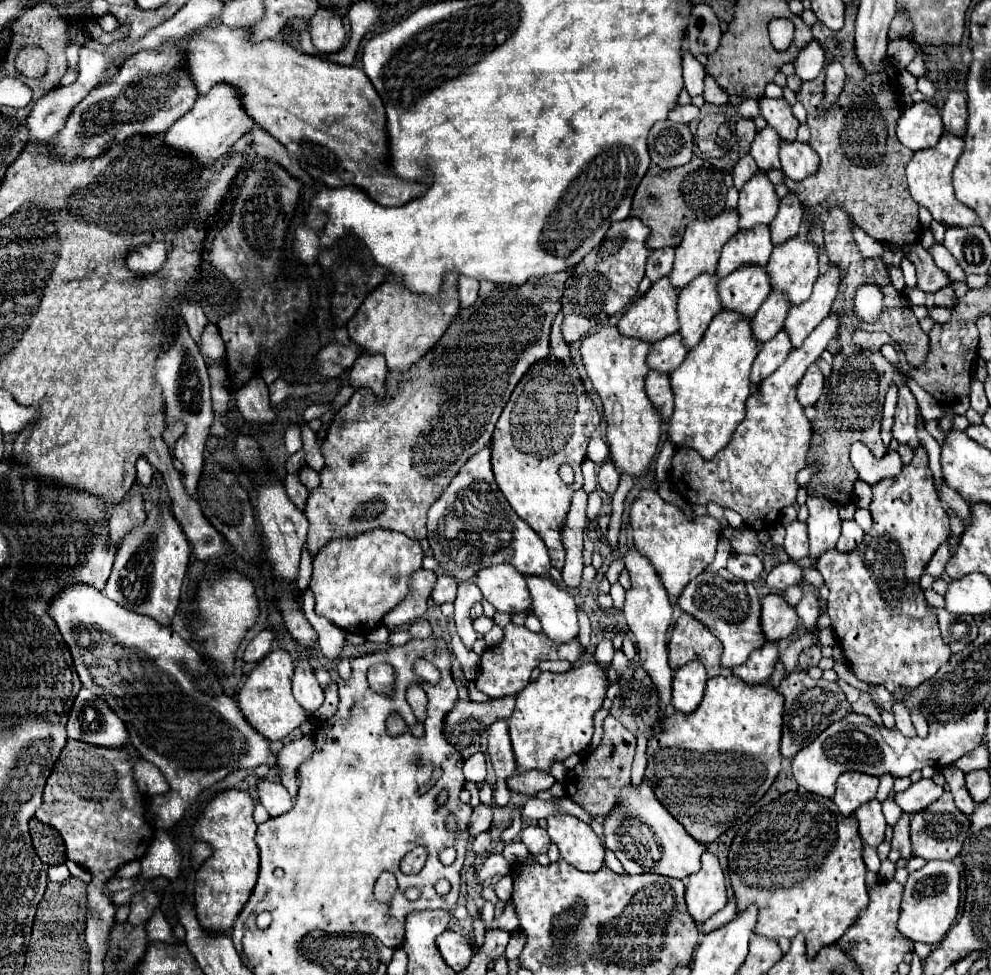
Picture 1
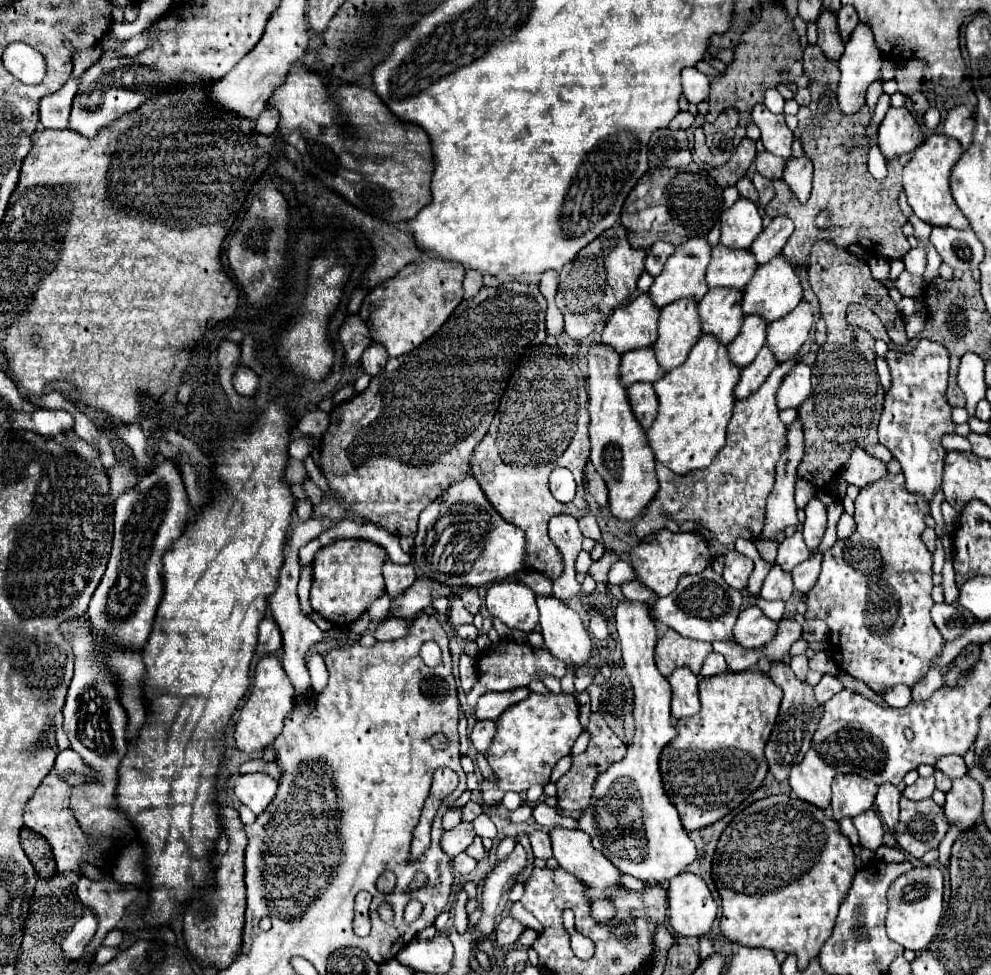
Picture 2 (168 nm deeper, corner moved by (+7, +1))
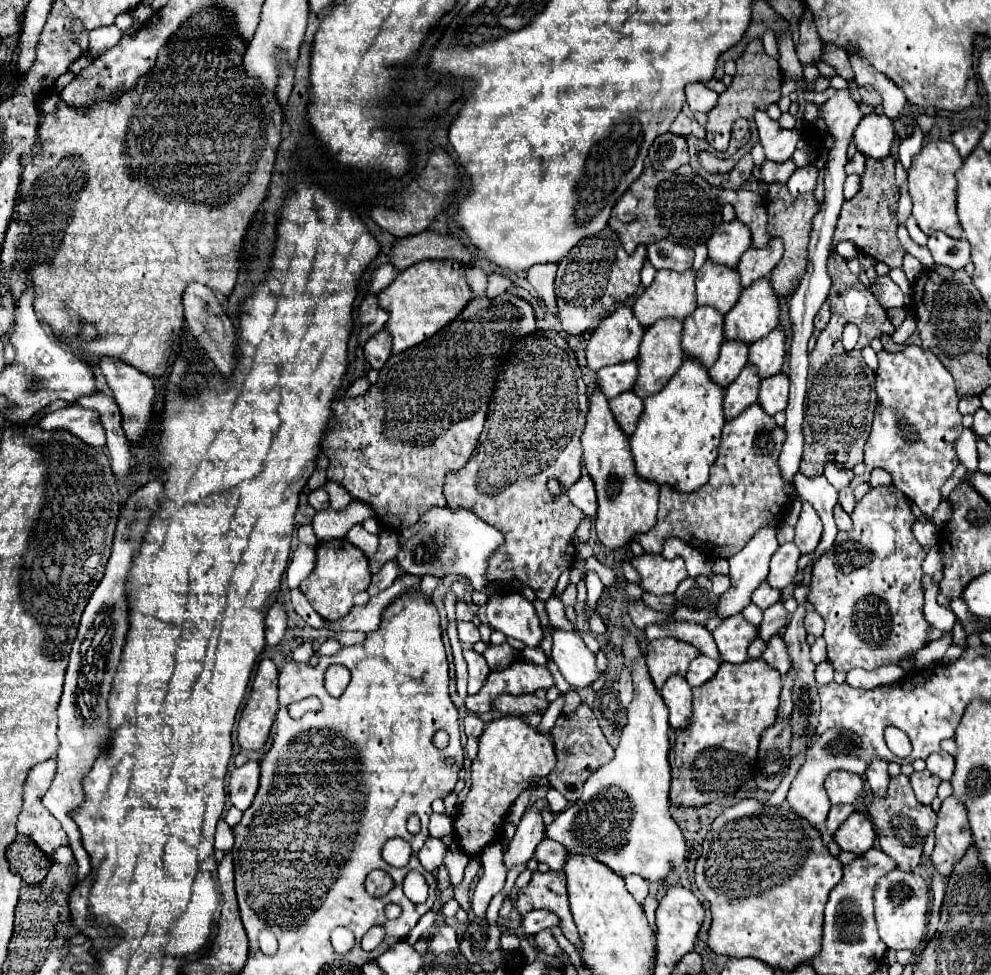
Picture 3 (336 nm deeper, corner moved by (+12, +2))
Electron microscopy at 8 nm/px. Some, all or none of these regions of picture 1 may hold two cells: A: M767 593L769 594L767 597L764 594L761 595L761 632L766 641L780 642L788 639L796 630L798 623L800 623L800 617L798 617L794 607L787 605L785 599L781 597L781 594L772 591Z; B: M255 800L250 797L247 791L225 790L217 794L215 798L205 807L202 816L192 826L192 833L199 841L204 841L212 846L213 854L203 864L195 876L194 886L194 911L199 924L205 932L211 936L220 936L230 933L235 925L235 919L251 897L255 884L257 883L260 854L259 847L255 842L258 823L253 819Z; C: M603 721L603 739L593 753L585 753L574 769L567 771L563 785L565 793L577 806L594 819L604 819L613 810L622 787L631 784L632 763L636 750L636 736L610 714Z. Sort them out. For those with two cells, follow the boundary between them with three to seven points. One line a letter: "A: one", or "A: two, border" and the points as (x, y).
A: one
B: one
C: one

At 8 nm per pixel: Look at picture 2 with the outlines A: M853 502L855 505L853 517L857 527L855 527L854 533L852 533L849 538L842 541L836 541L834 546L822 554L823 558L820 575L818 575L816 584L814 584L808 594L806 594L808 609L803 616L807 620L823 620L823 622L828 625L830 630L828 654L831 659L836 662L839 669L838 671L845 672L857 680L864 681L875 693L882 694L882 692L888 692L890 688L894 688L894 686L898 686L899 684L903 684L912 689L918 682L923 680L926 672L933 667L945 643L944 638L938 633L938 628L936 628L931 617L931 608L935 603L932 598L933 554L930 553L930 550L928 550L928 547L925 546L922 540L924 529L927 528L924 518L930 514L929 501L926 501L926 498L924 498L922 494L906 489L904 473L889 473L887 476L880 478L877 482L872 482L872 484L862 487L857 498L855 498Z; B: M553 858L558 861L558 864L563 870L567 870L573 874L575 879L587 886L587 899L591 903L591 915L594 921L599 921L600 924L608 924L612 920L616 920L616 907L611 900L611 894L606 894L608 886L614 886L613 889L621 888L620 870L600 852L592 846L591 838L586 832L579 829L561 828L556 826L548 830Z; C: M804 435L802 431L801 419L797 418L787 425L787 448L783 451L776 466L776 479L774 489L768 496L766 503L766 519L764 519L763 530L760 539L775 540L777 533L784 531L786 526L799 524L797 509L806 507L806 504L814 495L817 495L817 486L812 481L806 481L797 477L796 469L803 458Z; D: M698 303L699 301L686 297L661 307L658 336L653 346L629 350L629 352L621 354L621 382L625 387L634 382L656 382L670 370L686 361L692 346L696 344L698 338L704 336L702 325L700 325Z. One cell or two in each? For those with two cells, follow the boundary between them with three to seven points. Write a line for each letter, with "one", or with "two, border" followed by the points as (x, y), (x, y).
A: one
B: one
C: two, border (797, 477), (794, 482), (793, 492), (797, 508)
D: two, border (653, 346), (656, 359), (666, 372)

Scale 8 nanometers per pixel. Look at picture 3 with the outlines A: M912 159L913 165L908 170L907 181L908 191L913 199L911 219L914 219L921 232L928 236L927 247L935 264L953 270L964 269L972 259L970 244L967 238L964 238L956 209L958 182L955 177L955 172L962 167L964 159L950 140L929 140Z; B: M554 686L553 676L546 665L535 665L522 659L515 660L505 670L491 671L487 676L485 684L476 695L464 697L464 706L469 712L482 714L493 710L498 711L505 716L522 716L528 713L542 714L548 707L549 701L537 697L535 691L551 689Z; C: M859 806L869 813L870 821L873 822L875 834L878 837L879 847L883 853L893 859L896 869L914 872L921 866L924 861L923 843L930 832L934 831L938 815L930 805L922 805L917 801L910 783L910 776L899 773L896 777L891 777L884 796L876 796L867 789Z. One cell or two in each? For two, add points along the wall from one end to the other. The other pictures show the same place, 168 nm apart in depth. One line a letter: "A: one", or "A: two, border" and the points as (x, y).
A: two, border (928, 236), (936, 230), (941, 230), (953, 238), (963, 238)
B: two, border (533, 694), (501, 694), (493, 702), (494, 709)
C: one

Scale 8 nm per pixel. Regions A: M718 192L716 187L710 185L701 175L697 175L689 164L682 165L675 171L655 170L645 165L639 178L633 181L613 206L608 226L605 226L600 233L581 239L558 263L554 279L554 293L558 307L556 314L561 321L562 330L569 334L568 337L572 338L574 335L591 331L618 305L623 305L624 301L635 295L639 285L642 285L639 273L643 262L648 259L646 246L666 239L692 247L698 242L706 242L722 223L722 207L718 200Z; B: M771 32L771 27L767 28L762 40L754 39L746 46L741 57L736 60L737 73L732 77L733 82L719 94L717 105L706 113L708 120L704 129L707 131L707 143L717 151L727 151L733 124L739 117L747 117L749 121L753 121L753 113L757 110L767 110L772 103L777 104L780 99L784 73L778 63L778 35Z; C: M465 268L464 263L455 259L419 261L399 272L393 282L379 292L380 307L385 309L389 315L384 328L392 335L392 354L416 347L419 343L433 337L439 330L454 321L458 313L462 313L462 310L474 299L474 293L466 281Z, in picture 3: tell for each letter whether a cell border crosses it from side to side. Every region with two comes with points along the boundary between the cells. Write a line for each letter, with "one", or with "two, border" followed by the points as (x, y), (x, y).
A: two, border (607, 226), (618, 237), (627, 252), (638, 244), (642, 243), (645, 246)
B: two, border (762, 40), (764, 50), (777, 60)
C: one

